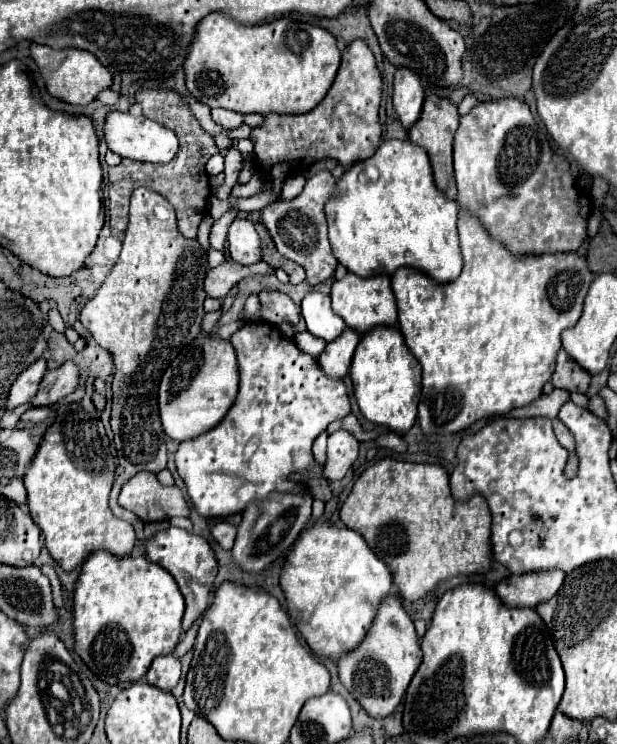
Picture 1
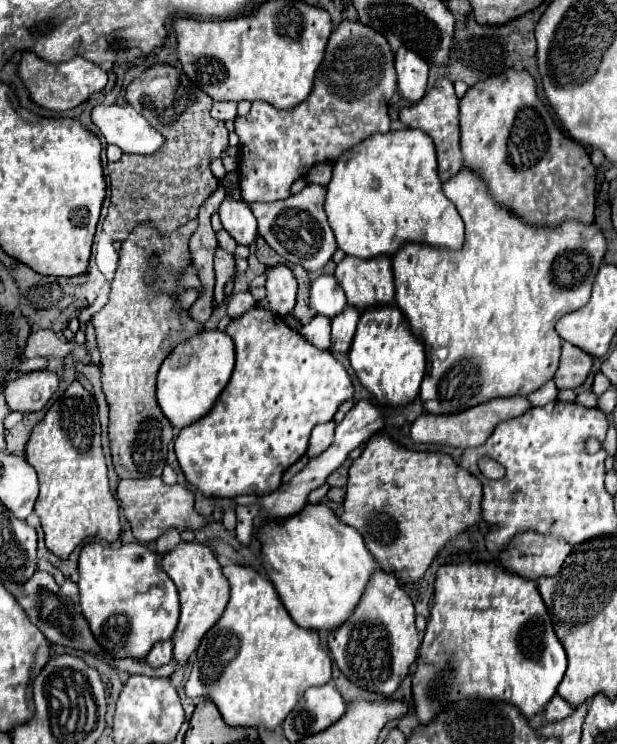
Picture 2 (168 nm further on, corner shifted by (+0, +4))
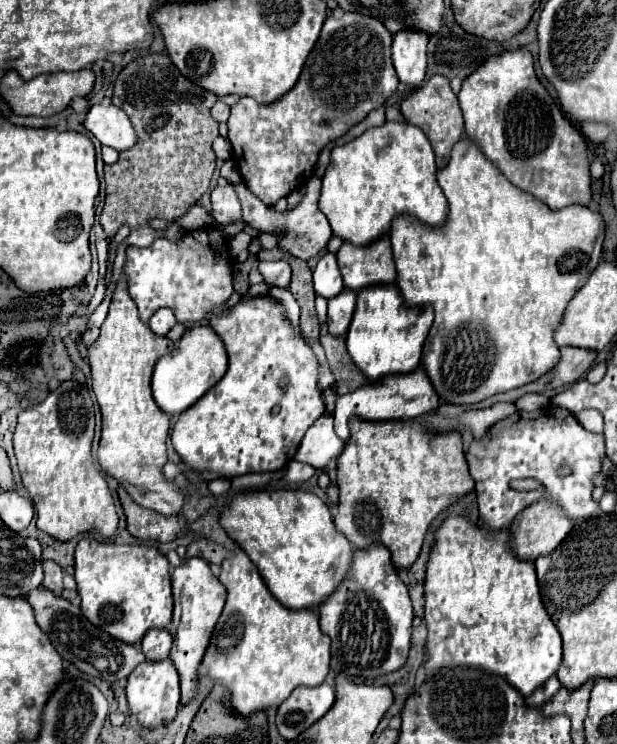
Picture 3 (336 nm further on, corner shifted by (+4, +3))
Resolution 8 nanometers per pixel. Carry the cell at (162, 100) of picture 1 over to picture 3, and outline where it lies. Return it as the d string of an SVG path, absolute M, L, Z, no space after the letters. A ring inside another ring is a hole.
M148 54L124 66L124 70L118 74L114 82L112 104L128 114L138 134L138 142L134 144L134 148L120 152L116 164L104 166L106 204L100 214L100 224L110 238L124 224L128 224L130 228L138 228L148 224L150 218L178 220L208 190L216 166L212 142L218 136L218 122L214 122L214 118L210 116L210 108L216 104L216 100L216 94L206 92L204 88L184 78L180 70L172 64L168 54Z

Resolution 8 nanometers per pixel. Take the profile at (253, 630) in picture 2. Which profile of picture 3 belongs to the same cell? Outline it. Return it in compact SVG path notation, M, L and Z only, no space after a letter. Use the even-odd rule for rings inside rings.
M240 550L234 556L224 558L220 582L228 590L226 606L214 628L210 646L202 664L208 668L208 676L214 682L224 684L232 692L232 708L240 716L248 716L256 710L278 708L282 700L296 686L318 686L324 682L330 670L330 638L320 630L316 610L288 610L266 588L262 576L250 558Z

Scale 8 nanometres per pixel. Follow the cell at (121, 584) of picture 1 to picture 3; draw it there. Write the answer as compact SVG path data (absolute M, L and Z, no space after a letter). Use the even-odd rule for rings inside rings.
M82 538L74 553L74 577L82 598L82 614L110 636L136 644L150 628L166 628L172 620L170 562L154 546L118 546Z

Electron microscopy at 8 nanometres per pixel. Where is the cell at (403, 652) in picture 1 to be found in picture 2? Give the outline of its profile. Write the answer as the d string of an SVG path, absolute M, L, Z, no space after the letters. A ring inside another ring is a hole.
M376 569L376 573L372 575L356 611L352 613L352 617L342 625L342 629L336 629L328 635L328 647L330 647L332 659L336 661L338 669L354 685L368 689L372 693L378 693L378 695L384 695L384 697L390 697L398 689L398 685L408 675L410 665L416 661L416 655L420 649L420 637L418 637L416 627L414 627L412 599L404 593L404 589L398 585L394 575L388 575L382 569Z

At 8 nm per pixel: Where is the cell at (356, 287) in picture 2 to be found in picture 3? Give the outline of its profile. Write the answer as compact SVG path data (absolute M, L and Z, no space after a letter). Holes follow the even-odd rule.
M388 234L370 246L354 246L350 242L344 242L336 256L344 286L354 292L366 286L392 284L396 278Z

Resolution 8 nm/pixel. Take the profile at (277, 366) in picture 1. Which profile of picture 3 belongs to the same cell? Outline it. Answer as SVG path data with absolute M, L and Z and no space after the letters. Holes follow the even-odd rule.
M268 296L240 300L228 314L212 316L210 326L226 346L228 372L194 406L180 414L172 428L172 444L182 460L194 470L218 472L224 478L280 470L296 454L306 430L324 414L324 400L318 388L318 360L312 348L304 344L292 328L286 310ZM282 376L290 380L286 390L280 388Z

